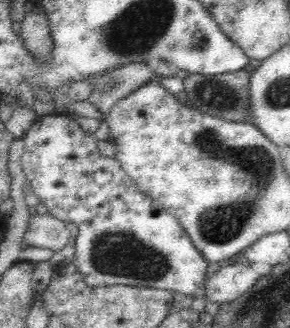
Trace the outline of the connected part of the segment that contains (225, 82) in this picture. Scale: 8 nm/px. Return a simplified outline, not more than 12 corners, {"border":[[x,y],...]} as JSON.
{"border":[[244,69],[183,80],[183,99],[200,112],[247,122]]}

